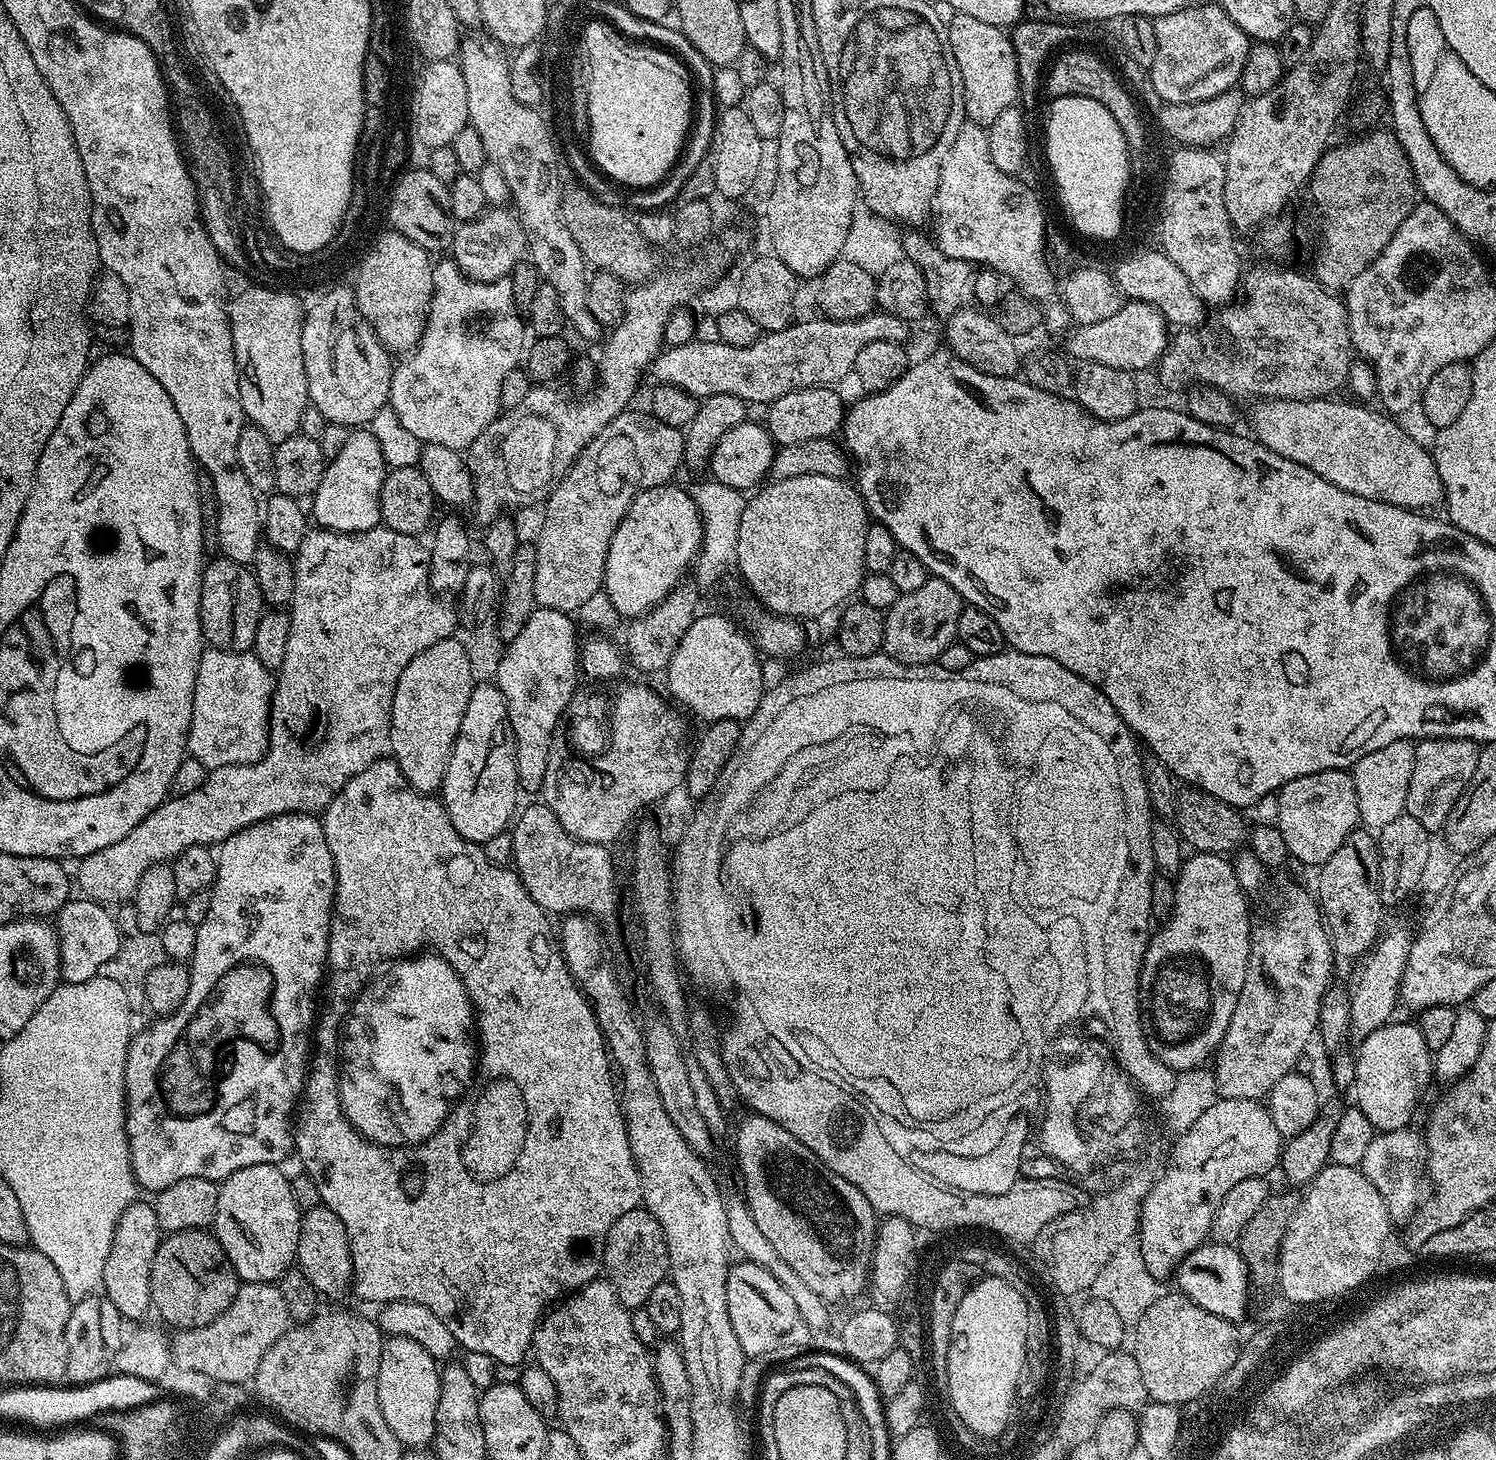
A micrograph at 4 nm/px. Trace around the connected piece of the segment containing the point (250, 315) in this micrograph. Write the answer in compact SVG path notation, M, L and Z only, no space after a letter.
M244 288L239 296L231 297L228 306L242 410L247 423L274 442L297 435L302 414L310 406L306 362L302 358L306 304L293 292Z

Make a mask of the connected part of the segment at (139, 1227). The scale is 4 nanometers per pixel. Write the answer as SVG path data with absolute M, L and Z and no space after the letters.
M137 1202L126 1206L122 1218L118 1218L118 1226L110 1242L110 1258L106 1258L102 1285L103 1295L118 1306L118 1314L125 1321L140 1320L152 1308L150 1270L161 1239L158 1214L151 1203Z

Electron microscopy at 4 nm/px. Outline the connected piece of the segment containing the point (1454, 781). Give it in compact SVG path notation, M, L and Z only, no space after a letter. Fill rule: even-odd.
M1462 738L1419 741L1414 754L1414 770L1410 773L1410 790L1406 794L1407 815L1418 818L1418 822L1429 830L1443 829L1450 810L1454 810L1470 778L1474 778L1474 766L1478 766L1480 749L1477 741Z

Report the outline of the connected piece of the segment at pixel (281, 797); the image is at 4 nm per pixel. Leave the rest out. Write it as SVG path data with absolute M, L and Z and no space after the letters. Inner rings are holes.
M319 526L313 527L302 538L302 546L291 557L294 566L294 598L290 605L290 638L286 641L286 658L278 670L278 675L274 680L271 702L271 716L269 718L268 749L264 753L263 759L252 764L228 765L221 768L214 768L209 771L206 782L198 786L185 796L172 796L164 801L159 808L146 817L122 842L114 842L114 846L106 846L106 850L98 850L94 854L83 857L79 861L80 869L74 872L74 884L79 895L86 900L95 900L97 904L113 906L119 900L131 901L138 890L138 882L142 879L142 874L155 864L162 864L175 860L182 850L186 850L195 844L205 846L219 846L225 840L229 840L234 834L249 828L251 824L257 824L263 820L268 820L271 816L286 814L287 812L307 812L309 814L323 813L330 801L339 794L366 766L370 766L375 760L381 759L389 747L390 726L392 725L392 707L394 706L394 690L398 686L398 678L402 678L402 670L410 666L410 662L422 650L430 650L434 642L442 642L455 637L456 620L458 621L458 608L455 603L447 604L447 599L441 598L432 591L428 581L428 553L430 551L427 543L423 544L423 539L398 534L398 530L390 530L383 526L377 526L365 532L335 532L329 528ZM296 736L304 740L304 748L308 752L296 752Z

